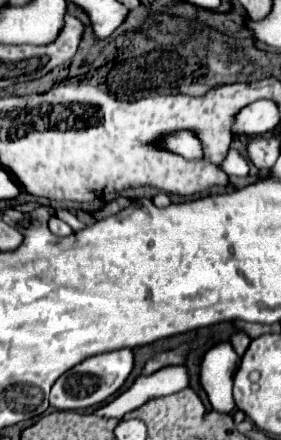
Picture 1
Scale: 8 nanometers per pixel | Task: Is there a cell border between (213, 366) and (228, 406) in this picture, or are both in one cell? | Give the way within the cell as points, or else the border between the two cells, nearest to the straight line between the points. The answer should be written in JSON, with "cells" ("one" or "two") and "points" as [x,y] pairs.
{"cells":"one","points":[[220,385]]}

